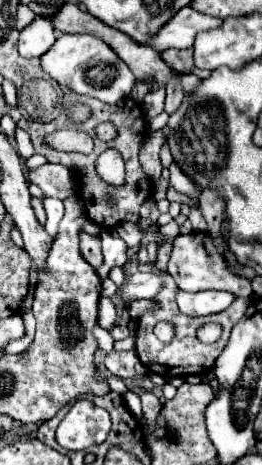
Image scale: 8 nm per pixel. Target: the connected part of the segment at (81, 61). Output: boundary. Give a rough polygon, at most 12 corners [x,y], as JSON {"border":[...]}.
{"border":[[61,34],[41,66],[105,104],[127,98],[129,66],[93,34]]}

